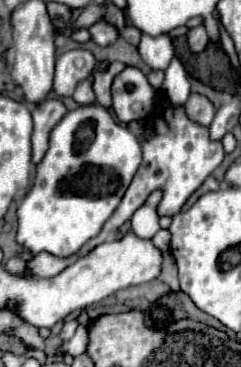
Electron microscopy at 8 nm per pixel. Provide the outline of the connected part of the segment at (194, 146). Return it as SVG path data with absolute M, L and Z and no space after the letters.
M158 92L156 96L156 102L154 102L154 110L152 114L140 122L144 130L150 130L150 136L142 140L142 152L144 152L144 160L130 184L130 188L126 190L126 196L122 198L120 206L114 210L114 214L110 216L110 220L104 224L102 232L88 240L82 250L74 256L68 256L68 258L58 258L58 256L52 256L48 252L40 252L36 254L32 260L28 260L28 268L34 276L38 278L52 278L52 276L58 276L66 266L74 264L80 256L86 256L90 250L94 250L98 244L106 242L106 238L110 234L116 234L122 224L126 220L132 218L132 214L146 204L148 196L154 192L154 190L160 190L162 192L162 198L156 206L156 212L158 216L174 216L180 212L180 208L184 206L184 202L202 186L202 182L222 164L224 160L224 148L222 148L222 142L220 140L212 140L210 138L210 132L206 126L194 122L188 118L184 106L178 106L174 108L162 92Z

